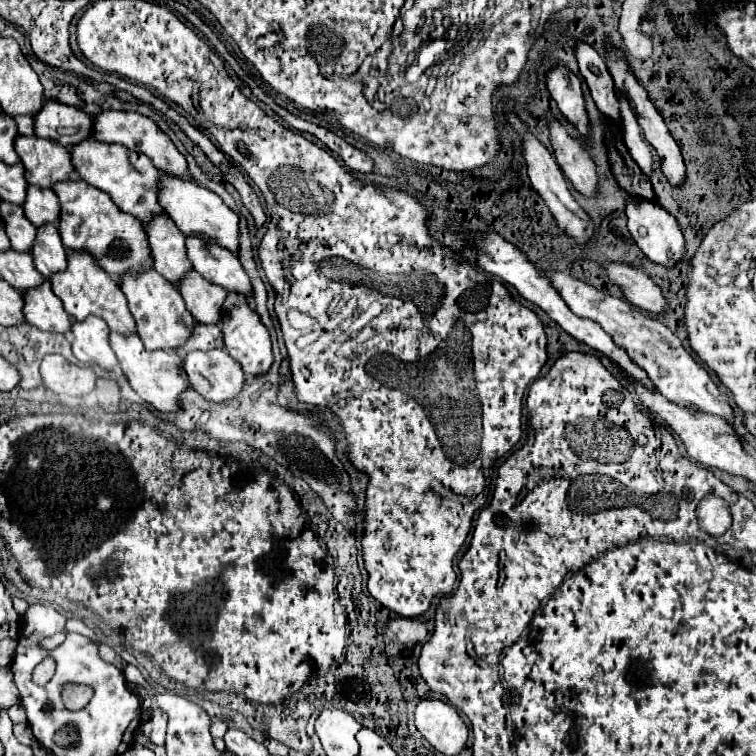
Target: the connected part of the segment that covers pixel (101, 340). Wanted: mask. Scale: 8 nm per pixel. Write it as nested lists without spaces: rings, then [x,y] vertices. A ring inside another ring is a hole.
[[[89,316],[83,322],[75,322],[71,328],[73,354],[81,364],[99,364],[103,370],[113,372],[119,360],[109,342],[107,322],[99,316]]]

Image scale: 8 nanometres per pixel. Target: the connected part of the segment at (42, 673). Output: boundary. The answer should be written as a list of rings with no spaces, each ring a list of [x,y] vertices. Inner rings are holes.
[[[50,656],[38,664],[32,674],[32,680],[39,686],[44,686],[54,675],[56,663]]]

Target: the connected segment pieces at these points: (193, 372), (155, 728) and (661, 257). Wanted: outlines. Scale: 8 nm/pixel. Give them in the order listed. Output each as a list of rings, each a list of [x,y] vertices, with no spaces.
[[[223,350],[187,354],[185,372],[201,396],[219,404],[227,398],[235,398],[245,386],[241,366]]]
[[[155,708],[153,718],[141,726],[141,732],[155,744],[155,746],[163,746],[165,744],[165,728],[167,728],[167,714],[161,712],[159,708]]]
[[[627,196],[625,212],[629,218],[629,232],[647,258],[651,258],[653,262],[665,264],[665,266],[673,266],[683,256],[685,240],[683,240],[683,234],[679,230],[679,224],[663,206],[659,206],[657,202],[651,202],[651,200]]]

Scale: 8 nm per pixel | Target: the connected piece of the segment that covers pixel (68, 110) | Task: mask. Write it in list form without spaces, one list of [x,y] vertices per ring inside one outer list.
[[[49,100],[35,116],[35,136],[73,146],[93,136],[93,118],[75,106]]]

